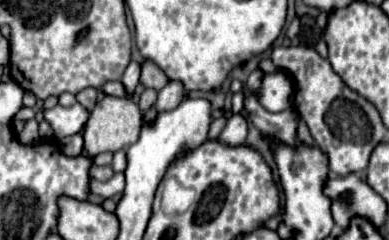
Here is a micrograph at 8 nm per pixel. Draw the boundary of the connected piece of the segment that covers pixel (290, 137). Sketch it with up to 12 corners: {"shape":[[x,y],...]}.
{"shape":[[253,94],[243,112],[263,134],[295,146],[299,114],[269,112]]}

